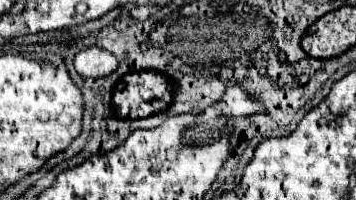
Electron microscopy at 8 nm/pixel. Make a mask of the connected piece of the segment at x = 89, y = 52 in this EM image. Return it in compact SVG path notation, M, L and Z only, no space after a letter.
M88 47L88 49L82 49L76 59L74 59L74 67L76 71L82 75L82 77L92 77L92 79L98 79L98 77L106 77L106 75L112 75L116 69L118 69L118 59L104 51L104 49L98 49L98 47Z

